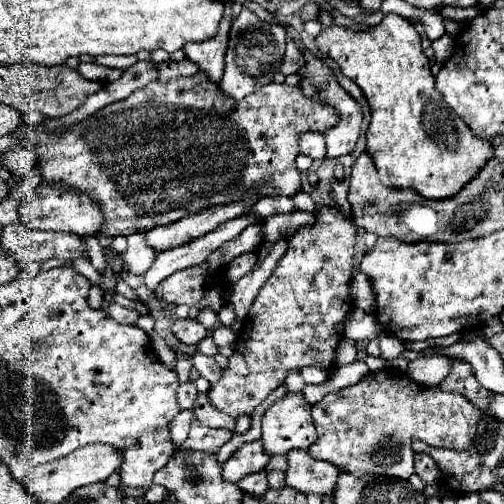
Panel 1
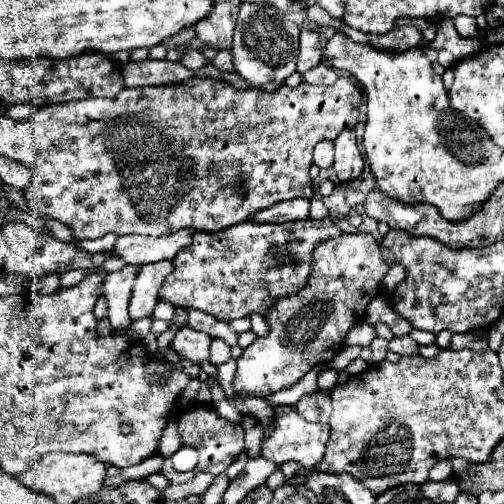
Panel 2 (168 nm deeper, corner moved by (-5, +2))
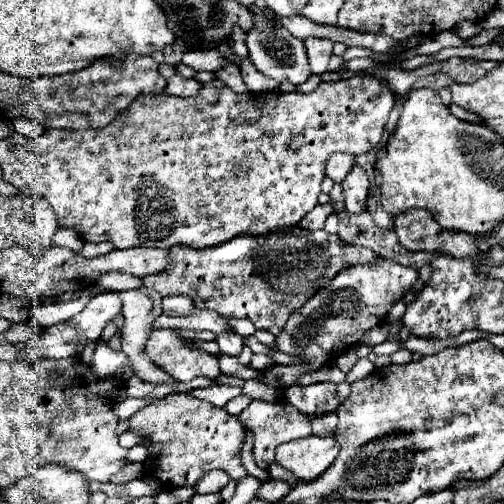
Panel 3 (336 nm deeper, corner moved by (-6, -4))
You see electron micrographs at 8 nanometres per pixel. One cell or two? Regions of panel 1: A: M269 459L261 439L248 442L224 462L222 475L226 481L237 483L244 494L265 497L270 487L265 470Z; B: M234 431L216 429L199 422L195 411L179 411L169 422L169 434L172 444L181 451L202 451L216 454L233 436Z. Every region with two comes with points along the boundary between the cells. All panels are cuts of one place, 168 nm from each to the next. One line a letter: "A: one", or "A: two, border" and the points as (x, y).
A: two, border (264, 470), (248, 473), (235, 482)
B: two, border (196, 419), (190, 425), (185, 439), (176, 447)

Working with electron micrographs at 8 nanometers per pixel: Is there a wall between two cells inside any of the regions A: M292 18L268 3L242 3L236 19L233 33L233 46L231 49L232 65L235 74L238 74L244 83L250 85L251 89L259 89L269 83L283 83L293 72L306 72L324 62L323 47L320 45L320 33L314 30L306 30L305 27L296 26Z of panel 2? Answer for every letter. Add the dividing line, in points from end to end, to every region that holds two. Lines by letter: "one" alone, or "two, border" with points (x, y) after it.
A: two, border (302, 27), (298, 32), (297, 71)

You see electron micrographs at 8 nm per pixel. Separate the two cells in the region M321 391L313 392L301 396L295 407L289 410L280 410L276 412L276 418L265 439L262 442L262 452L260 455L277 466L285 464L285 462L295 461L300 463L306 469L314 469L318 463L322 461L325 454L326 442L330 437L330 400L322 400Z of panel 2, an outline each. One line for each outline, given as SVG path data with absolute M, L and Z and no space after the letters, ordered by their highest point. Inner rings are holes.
M316 391L313 394L301 396L295 404L298 413L308 422L329 423L332 406L330 406L330 400L322 400L320 393L321 391Z
M296 407L280 410L280 412L276 412L275 417L267 437L263 439L260 455L275 462L279 467L289 461L298 462L306 469L317 467L318 463L322 461L326 442L330 437L329 423L308 422L298 413Z

